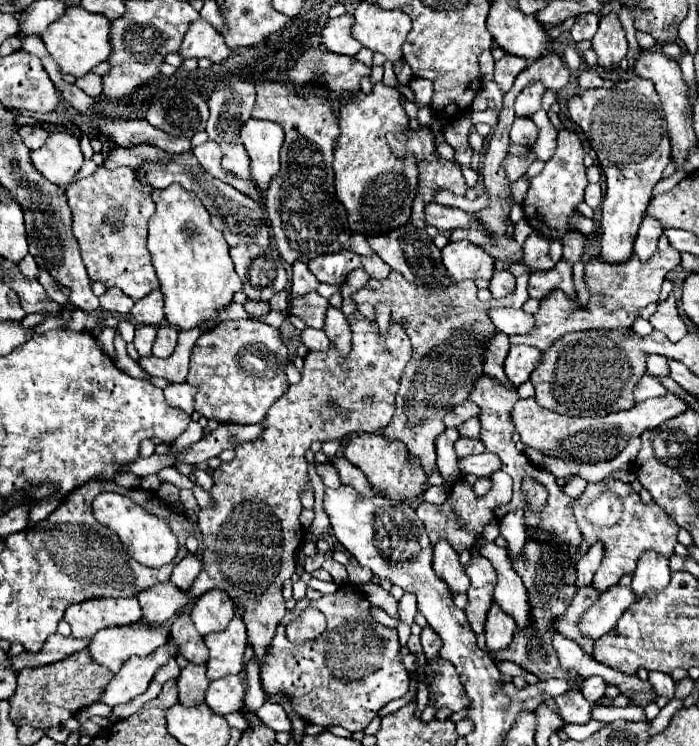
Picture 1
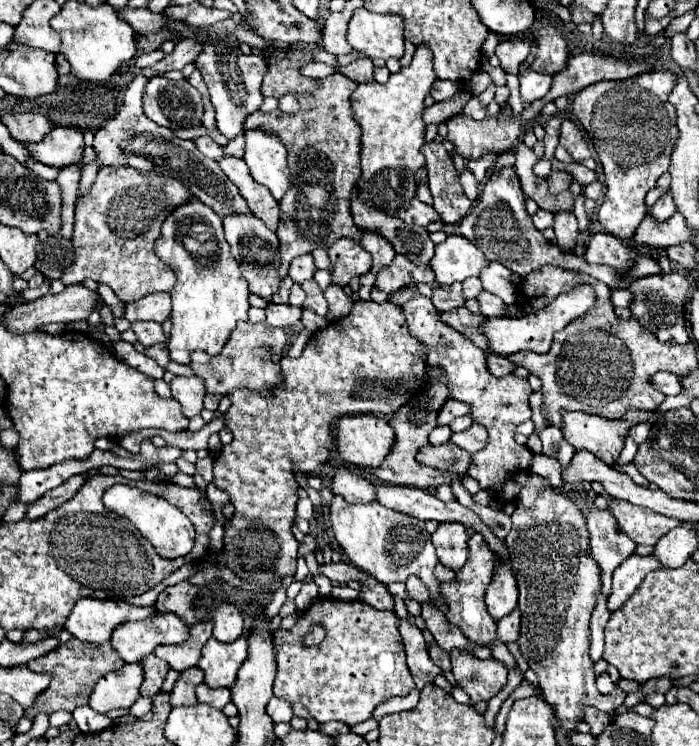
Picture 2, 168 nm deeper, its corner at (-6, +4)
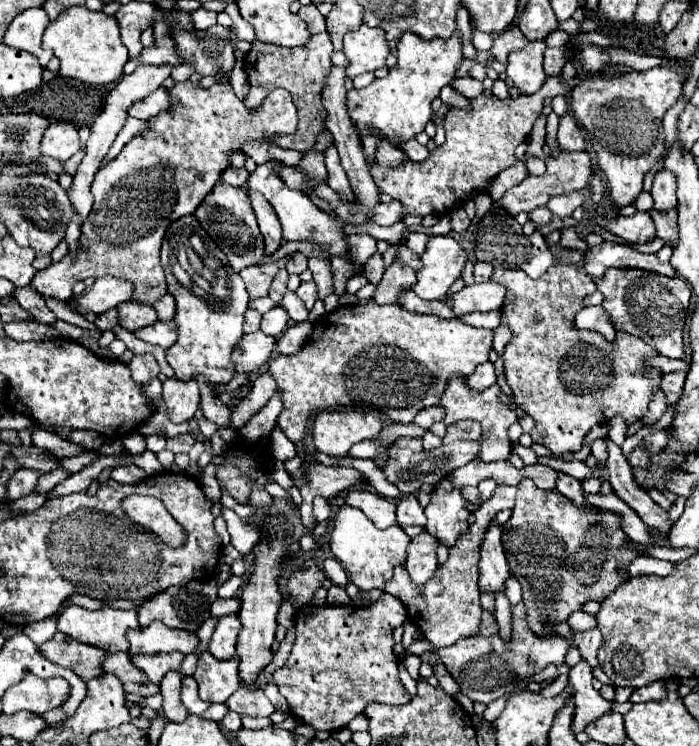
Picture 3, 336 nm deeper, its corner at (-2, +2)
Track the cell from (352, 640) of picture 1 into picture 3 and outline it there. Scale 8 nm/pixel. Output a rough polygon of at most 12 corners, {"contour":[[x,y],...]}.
{"contour":[[392,594],[296,610],[274,682],[314,730],[406,704]]}

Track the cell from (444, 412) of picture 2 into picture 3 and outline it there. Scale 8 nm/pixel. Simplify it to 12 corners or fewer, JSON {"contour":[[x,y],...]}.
{"contour":[[430,406],[414,418],[428,430],[434,422],[442,422],[446,412],[442,406]]}

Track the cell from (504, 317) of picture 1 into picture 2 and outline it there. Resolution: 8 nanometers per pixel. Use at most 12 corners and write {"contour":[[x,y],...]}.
{"contour":[[486,292],[476,296],[484,316],[504,316],[504,302]]}

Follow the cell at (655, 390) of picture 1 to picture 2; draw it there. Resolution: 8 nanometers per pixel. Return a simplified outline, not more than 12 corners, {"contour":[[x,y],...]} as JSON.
{"contour":[[658,372],[650,380],[662,394],[682,392],[680,378]]}

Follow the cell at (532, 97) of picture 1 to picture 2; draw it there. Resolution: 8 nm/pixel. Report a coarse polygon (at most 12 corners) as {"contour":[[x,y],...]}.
{"contour":[[522,64],[522,100],[528,104],[544,98],[552,76]]}

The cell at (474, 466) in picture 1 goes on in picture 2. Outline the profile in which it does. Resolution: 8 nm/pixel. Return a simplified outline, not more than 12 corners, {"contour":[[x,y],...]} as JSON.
{"contour":[[452,442],[426,444],[416,460],[448,472],[466,472],[470,454]]}

